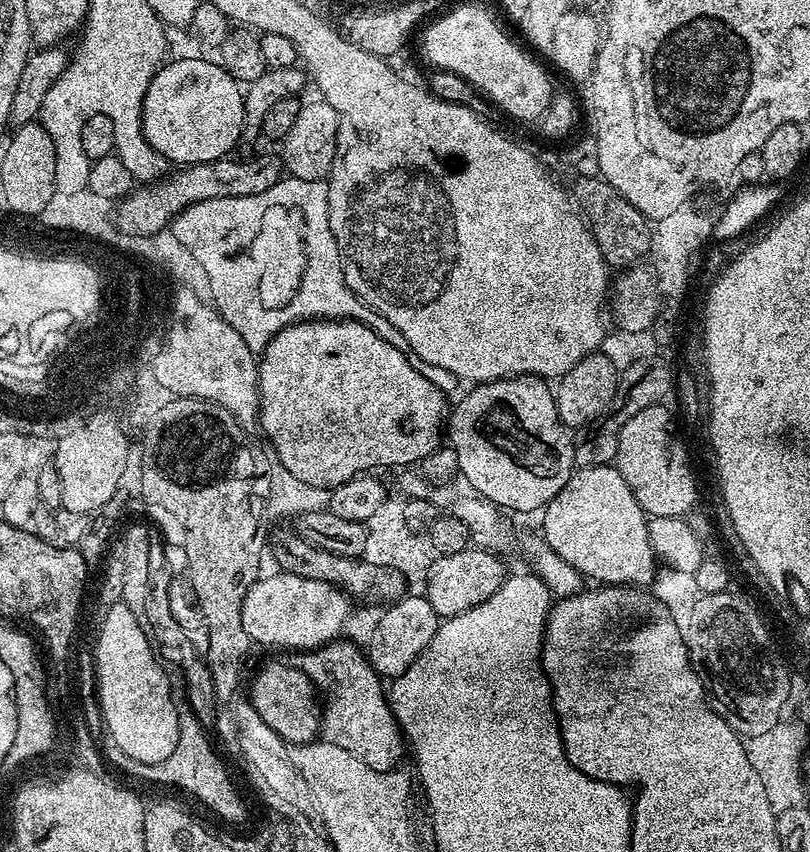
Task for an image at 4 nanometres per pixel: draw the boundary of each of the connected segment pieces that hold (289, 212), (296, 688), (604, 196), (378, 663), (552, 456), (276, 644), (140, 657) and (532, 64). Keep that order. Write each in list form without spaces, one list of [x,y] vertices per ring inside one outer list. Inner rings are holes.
[[[292,180],[290,186],[292,188],[277,186],[257,196],[246,198],[203,200],[184,209],[172,221],[170,231],[182,244],[191,246],[208,269],[216,302],[220,302],[220,307],[216,309],[220,317],[230,322],[230,326],[234,326],[234,330],[242,334],[242,342],[246,342],[246,346],[250,346],[250,350],[257,354],[263,353],[264,347],[286,326],[299,324],[301,320],[360,320],[370,325],[382,338],[386,338],[386,342],[402,350],[402,354],[406,354],[406,358],[414,366],[414,370],[422,374],[422,378],[434,382],[434,386],[438,386],[445,394],[452,394],[458,387],[456,376],[450,374],[450,370],[437,371],[430,362],[422,362],[421,356],[410,350],[410,342],[406,342],[406,337],[400,331],[394,330],[394,325],[386,322],[382,314],[378,314],[369,304],[359,300],[354,290],[350,290],[350,286],[346,286],[338,242],[330,230],[327,183],[324,180]],[[300,218],[310,218],[308,242],[298,240]],[[310,270],[322,286],[322,300],[314,300],[314,280],[310,280]]]
[[[295,663],[268,664],[250,680],[250,699],[254,710],[275,734],[288,744],[310,744],[322,732],[322,704],[312,679]]]
[[[597,177],[591,181],[571,183],[570,196],[573,203],[581,208],[585,223],[598,243],[608,267],[633,267],[641,261],[641,257],[643,259],[649,253],[652,242],[649,221],[604,179]]]
[[[405,594],[381,612],[384,613],[377,618],[376,625],[368,636],[366,655],[372,663],[372,669],[381,678],[395,678],[410,670],[414,658],[418,658],[418,654],[422,654],[422,650],[430,646],[430,638],[434,638],[434,634],[440,629],[442,617],[434,610],[434,606],[430,606],[428,597],[423,594]]]
[[[509,376],[506,380],[491,380],[489,384],[478,384],[469,387],[468,393],[461,398],[456,404],[456,409],[451,409],[450,415],[446,420],[446,440],[450,447],[454,450],[454,454],[458,454],[458,466],[460,467],[460,476],[469,484],[471,491],[477,496],[483,496],[501,510],[513,508],[516,512],[532,512],[543,509],[554,498],[554,494],[558,494],[558,490],[562,490],[562,486],[566,486],[566,482],[571,478],[574,471],[574,436],[568,428],[566,428],[559,420],[558,410],[556,409],[556,397],[551,387],[547,388],[545,381],[538,376]]]
[[[279,570],[273,576],[261,575],[242,602],[240,630],[249,641],[265,640],[272,648],[311,650],[337,639],[348,620],[349,597],[335,584],[314,582],[314,578],[298,578]]]
[[[114,609],[113,616],[108,616],[108,624],[102,628],[100,636],[100,668],[95,675],[102,685],[101,714],[104,726],[108,728],[111,743],[122,750],[134,762],[158,760],[166,762],[170,754],[174,754],[174,746],[178,746],[178,714],[171,701],[171,688],[164,680],[160,680],[165,669],[154,651],[153,641],[146,631],[145,625],[136,617],[134,610]]]
[[[467,7],[452,13],[446,20],[440,18],[440,24],[431,21],[423,29],[424,56],[434,67],[453,72],[466,83],[473,84],[478,91],[485,92],[506,115],[516,120],[539,121],[554,95],[548,68],[531,51],[523,52],[500,29],[493,16],[491,7],[485,11],[480,7]]]

